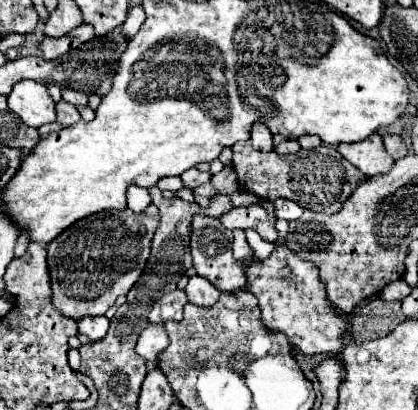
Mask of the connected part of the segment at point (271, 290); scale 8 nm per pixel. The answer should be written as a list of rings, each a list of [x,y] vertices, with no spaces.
[[[278,245],[272,257],[260,261],[256,259],[246,267],[248,285],[246,289],[254,293],[260,301],[262,321],[288,337],[288,341],[306,355],[328,353],[340,357],[342,353],[342,335],[346,335],[346,319],[336,317],[336,311],[328,305],[326,289],[318,279],[314,263],[294,257],[284,245]]]

